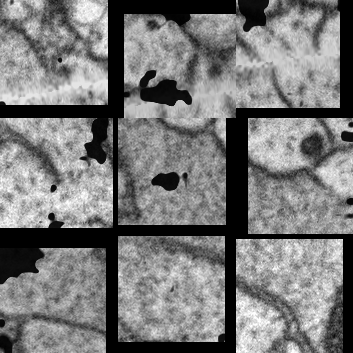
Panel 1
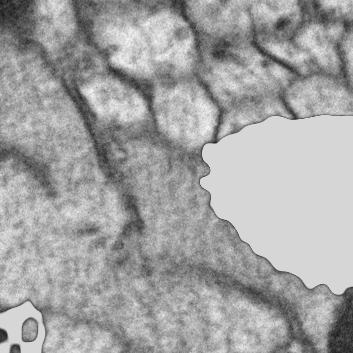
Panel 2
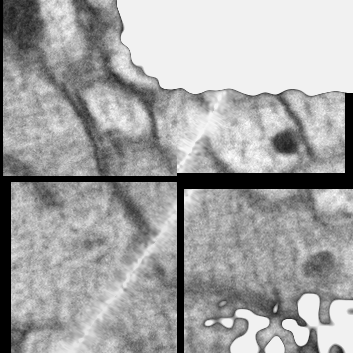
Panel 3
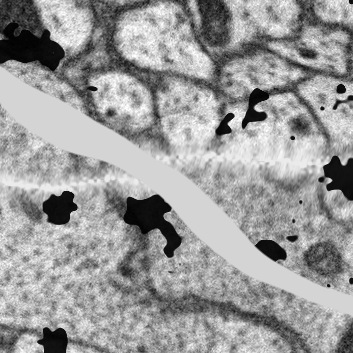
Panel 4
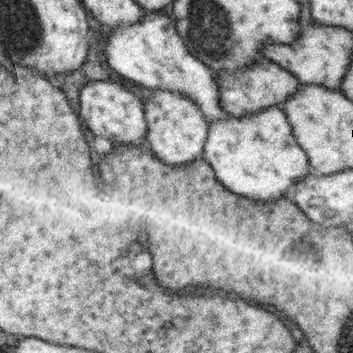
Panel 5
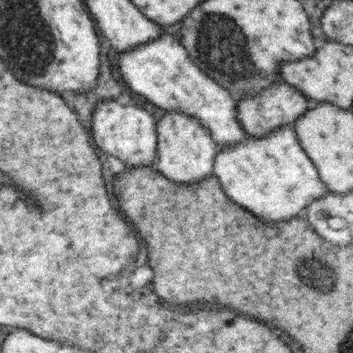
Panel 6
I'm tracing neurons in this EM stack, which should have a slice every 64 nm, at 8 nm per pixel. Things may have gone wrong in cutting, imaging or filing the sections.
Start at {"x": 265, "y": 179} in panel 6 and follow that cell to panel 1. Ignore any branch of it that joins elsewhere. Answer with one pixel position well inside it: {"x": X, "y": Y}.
{"x": 276, "y": 130}

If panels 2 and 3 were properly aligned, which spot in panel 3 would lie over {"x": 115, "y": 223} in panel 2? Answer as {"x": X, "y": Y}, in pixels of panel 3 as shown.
{"x": 123, "y": 233}

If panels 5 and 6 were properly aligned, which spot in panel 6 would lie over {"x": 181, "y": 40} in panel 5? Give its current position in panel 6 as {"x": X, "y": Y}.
{"x": 191, "y": 51}

